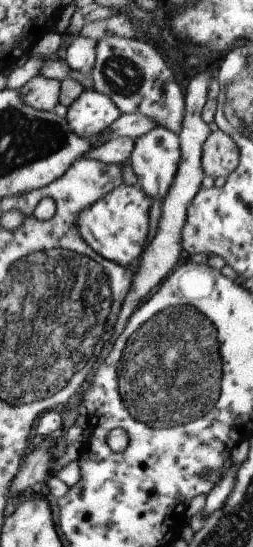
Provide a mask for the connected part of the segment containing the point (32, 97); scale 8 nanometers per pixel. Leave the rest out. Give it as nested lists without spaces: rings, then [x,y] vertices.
[[[40,74],[21,86],[18,92],[26,105],[40,111],[53,111],[60,100],[61,82],[58,79],[44,78]]]

